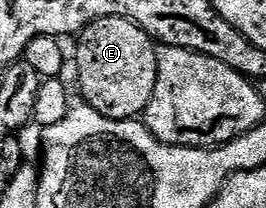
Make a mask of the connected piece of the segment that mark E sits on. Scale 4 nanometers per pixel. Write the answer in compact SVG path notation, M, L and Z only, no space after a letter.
M124 17L97 19L77 36L78 87L85 106L109 119L137 120L152 101L158 76L159 44L140 25Z

